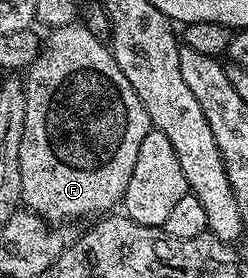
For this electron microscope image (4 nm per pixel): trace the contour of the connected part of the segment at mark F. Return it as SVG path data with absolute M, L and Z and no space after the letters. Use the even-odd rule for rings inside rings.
M82 24L56 26L48 34L51 35L42 43L37 60L31 65L23 82L27 103L25 104L25 132L21 132L21 192L23 193L21 202L26 209L38 214L49 224L75 224L71 222L77 221L78 218L87 218L90 214L106 215L122 203L125 188L129 188L129 176L133 176L133 164L137 164L137 151L141 148L141 140L145 140L145 136L153 127L137 92L133 92L133 84L125 80L125 72L111 55L108 43L100 35L89 32L89 28Z

